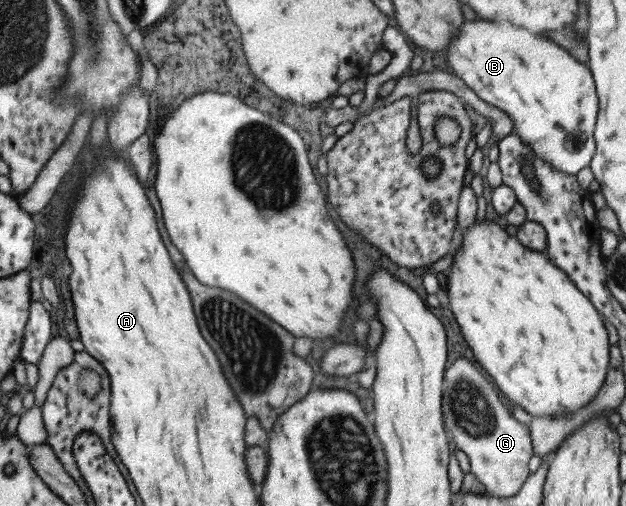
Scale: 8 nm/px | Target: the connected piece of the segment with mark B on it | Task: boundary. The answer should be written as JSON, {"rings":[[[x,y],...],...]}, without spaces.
{"rings":[[[477,17],[477,20],[464,20],[459,30],[455,33],[454,41],[444,50],[446,65],[449,71],[455,76],[458,76],[476,95],[484,102],[490,105],[495,105],[500,111],[510,115],[514,124],[513,132],[516,132],[529,149],[529,154],[537,160],[536,157],[542,157],[542,161],[549,163],[554,171],[566,173],[576,177],[578,172],[584,167],[589,167],[591,159],[595,154],[594,130],[599,110],[599,99],[596,93],[595,81],[591,74],[587,63],[581,63],[574,58],[568,50],[562,49],[560,45],[556,45],[551,39],[540,37],[536,33],[531,33],[528,29],[522,29],[522,26],[516,26],[510,22],[493,22],[484,18]]]}

